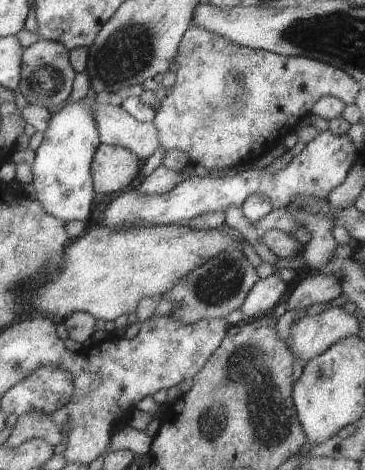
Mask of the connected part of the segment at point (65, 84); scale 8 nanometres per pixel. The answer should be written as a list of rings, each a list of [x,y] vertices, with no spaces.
[[[40,40],[32,46],[25,47],[18,90],[30,105],[45,106],[50,109],[70,96],[77,72],[69,59],[69,52],[67,46],[58,41]]]

